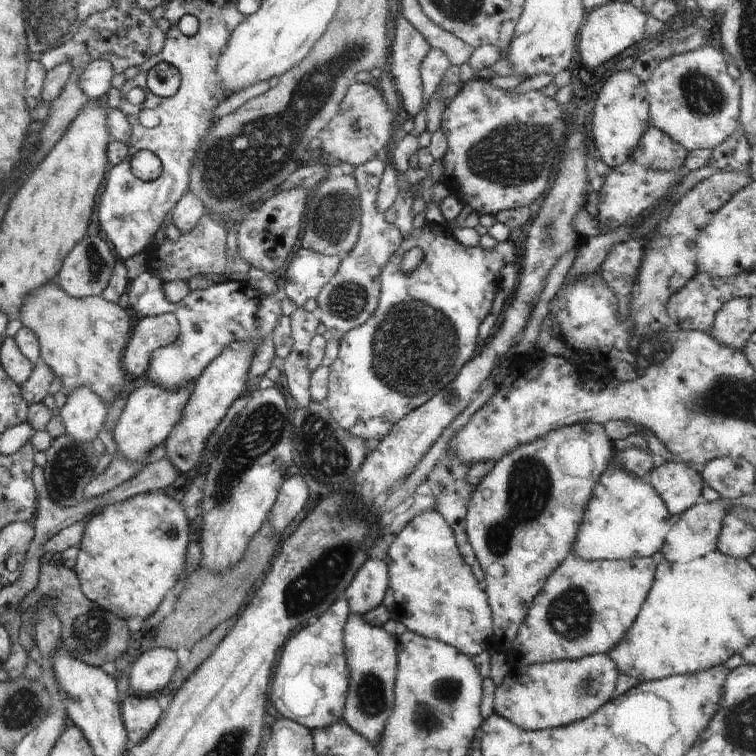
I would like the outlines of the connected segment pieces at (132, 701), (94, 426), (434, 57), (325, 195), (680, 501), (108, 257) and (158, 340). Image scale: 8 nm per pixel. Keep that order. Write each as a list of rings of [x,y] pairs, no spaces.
[[[135,694],[122,697],[122,722],[128,732],[128,740],[142,742],[150,734],[150,730],[158,724],[160,716],[163,716],[164,702],[156,697],[140,697]]]
[[[78,386],[66,392],[66,402],[60,410],[65,434],[76,442],[89,442],[98,436],[106,420],[107,405],[88,386]]]
[[[431,48],[420,66],[420,76],[423,82],[423,104],[428,105],[430,98],[435,94],[443,76],[450,66],[445,52]]]
[[[334,175],[326,176],[322,182],[318,182],[316,188],[309,190],[308,203],[303,216],[305,224],[304,234],[302,234],[302,246],[304,248],[310,248],[310,250],[324,255],[342,257],[348,254],[353,246],[356,246],[361,225],[360,194],[355,178],[350,175],[342,175],[340,177]]]
[[[665,461],[654,467],[645,478],[672,515],[681,515],[702,501],[704,480],[684,462]]]
[[[86,235],[64,258],[56,282],[72,298],[100,296],[108,286],[115,264],[112,248],[100,237]]]
[[[172,313],[142,318],[123,352],[123,369],[127,376],[131,379],[145,375],[154,350],[176,342],[179,334],[179,322]]]

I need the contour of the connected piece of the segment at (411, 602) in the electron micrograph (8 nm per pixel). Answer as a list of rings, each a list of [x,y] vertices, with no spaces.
[[[426,511],[410,520],[386,552],[389,584],[393,590],[393,619],[402,622],[408,631],[454,646],[456,650],[472,658],[482,652],[492,651],[490,641],[494,636],[494,622],[488,596],[478,584],[472,568],[464,562],[454,533],[446,520],[436,511]]]

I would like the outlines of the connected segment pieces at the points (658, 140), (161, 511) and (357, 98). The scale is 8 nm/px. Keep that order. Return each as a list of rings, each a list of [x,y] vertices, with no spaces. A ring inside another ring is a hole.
[[[649,125],[640,138],[639,146],[634,149],[632,160],[652,170],[672,170],[680,168],[687,150],[662,130]]]
[[[150,492],[141,494],[106,506],[87,519],[84,536],[80,542],[76,565],[72,568],[78,577],[82,592],[95,605],[111,612],[118,618],[128,619],[132,616],[148,618],[156,612],[166,594],[174,590],[174,578],[180,576],[184,564],[188,562],[186,550],[189,545],[191,526],[180,504],[167,492]]]
[[[352,83],[340,103],[340,110],[317,136],[322,142],[320,148],[341,162],[360,166],[388,147],[388,142],[394,138],[398,118],[396,112],[392,112],[388,106],[380,84]]]

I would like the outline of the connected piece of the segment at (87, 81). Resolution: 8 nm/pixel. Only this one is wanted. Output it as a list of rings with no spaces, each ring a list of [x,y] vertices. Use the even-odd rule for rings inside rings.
[[[96,60],[82,69],[78,86],[80,90],[84,90],[88,98],[99,101],[105,98],[106,93],[112,87],[110,83],[112,76],[114,76],[112,64],[107,60]]]

